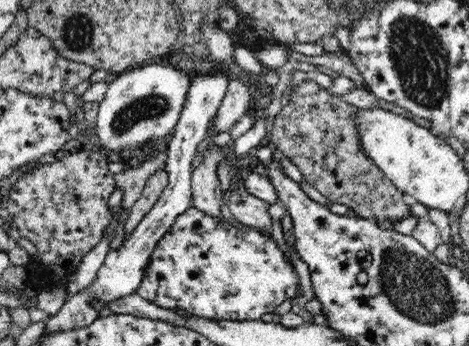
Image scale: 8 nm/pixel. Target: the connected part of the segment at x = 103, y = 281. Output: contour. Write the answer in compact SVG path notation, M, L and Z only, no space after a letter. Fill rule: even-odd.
M213 71L215 74L198 76L191 81L182 112L172 134L172 140L167 146L168 160L164 162L164 168L169 176L167 186L158 197L156 204L148 214L138 223L132 234L123 242L121 247L111 250L105 256L104 263L97 272L94 282L80 294L71 295L61 309L47 318L45 328L47 330L72 330L76 326L88 326L92 324L99 313L97 307L106 305L110 300L116 300L120 296L126 296L137 292L142 283L144 268L148 266L151 254L158 241L166 234L166 231L174 224L180 213L186 212L192 207L193 199L191 191L191 176L194 168L192 160L198 151L198 144L207 136L208 126L218 110L223 96L229 86L226 72Z

